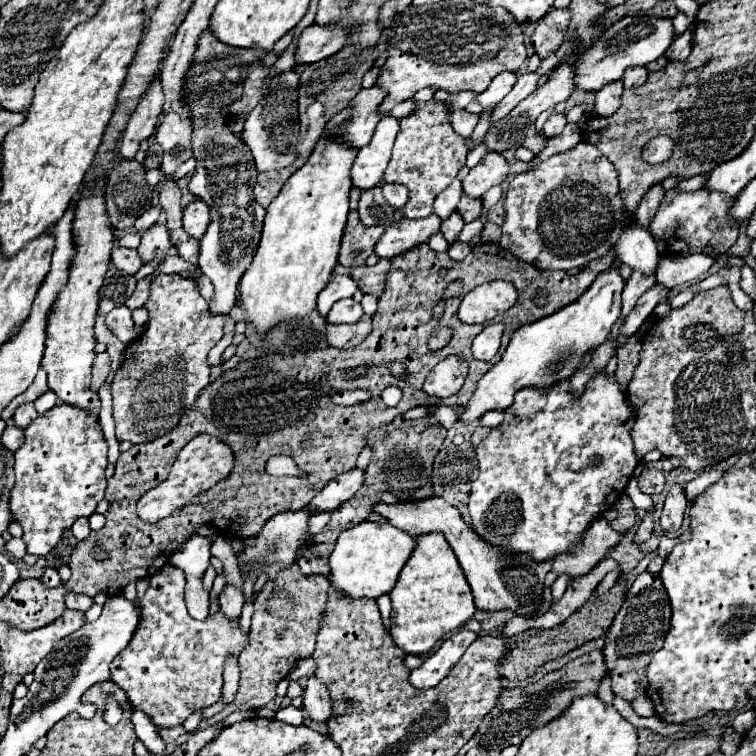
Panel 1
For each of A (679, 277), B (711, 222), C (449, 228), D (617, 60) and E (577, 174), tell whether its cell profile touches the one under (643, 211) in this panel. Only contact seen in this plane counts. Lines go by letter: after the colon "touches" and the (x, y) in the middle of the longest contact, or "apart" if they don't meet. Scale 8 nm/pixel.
A: apart
B: touches (657, 210)
C: apart
D: apart
E: touches (639, 224)

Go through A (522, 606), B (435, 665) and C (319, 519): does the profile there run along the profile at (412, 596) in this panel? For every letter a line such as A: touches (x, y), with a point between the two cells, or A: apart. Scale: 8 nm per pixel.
A: touches (457, 560)
B: touches (454, 631)
C: apart

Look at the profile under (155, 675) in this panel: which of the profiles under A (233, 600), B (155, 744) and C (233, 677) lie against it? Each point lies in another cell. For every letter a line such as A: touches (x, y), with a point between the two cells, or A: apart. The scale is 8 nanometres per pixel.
A: touches (228, 615)
B: touches (148, 717)
C: touches (223, 673)

